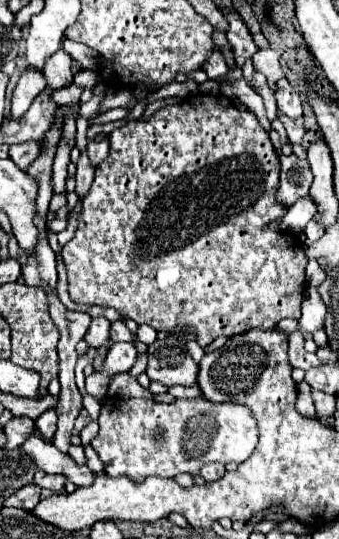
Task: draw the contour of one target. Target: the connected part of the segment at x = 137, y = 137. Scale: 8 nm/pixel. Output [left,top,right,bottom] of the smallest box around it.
[62,96,308,348]

